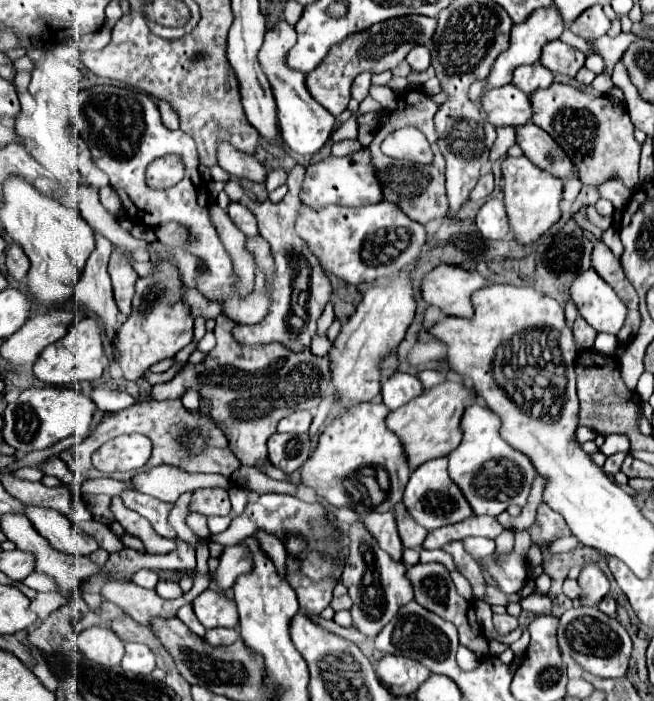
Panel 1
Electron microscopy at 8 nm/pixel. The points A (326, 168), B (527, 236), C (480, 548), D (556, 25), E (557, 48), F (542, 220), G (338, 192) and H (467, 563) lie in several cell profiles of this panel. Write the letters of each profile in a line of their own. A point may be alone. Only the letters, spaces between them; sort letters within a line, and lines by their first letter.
A G
B F
C
D
E
H

